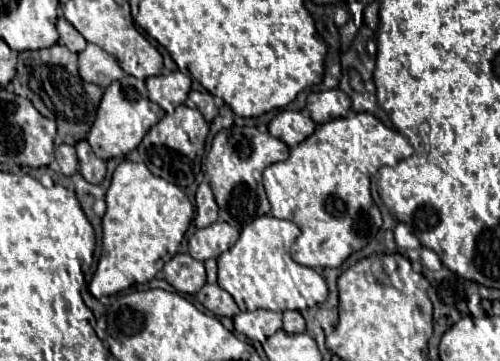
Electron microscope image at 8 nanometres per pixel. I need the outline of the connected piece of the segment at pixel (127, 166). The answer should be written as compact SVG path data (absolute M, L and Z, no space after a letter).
M122 161L116 167L110 189L106 191L106 205L108 209L102 217L102 255L90 281L90 293L96 299L154 279L165 264L162 257L176 253L194 215L192 203L182 189L154 177L144 163L134 161Z

